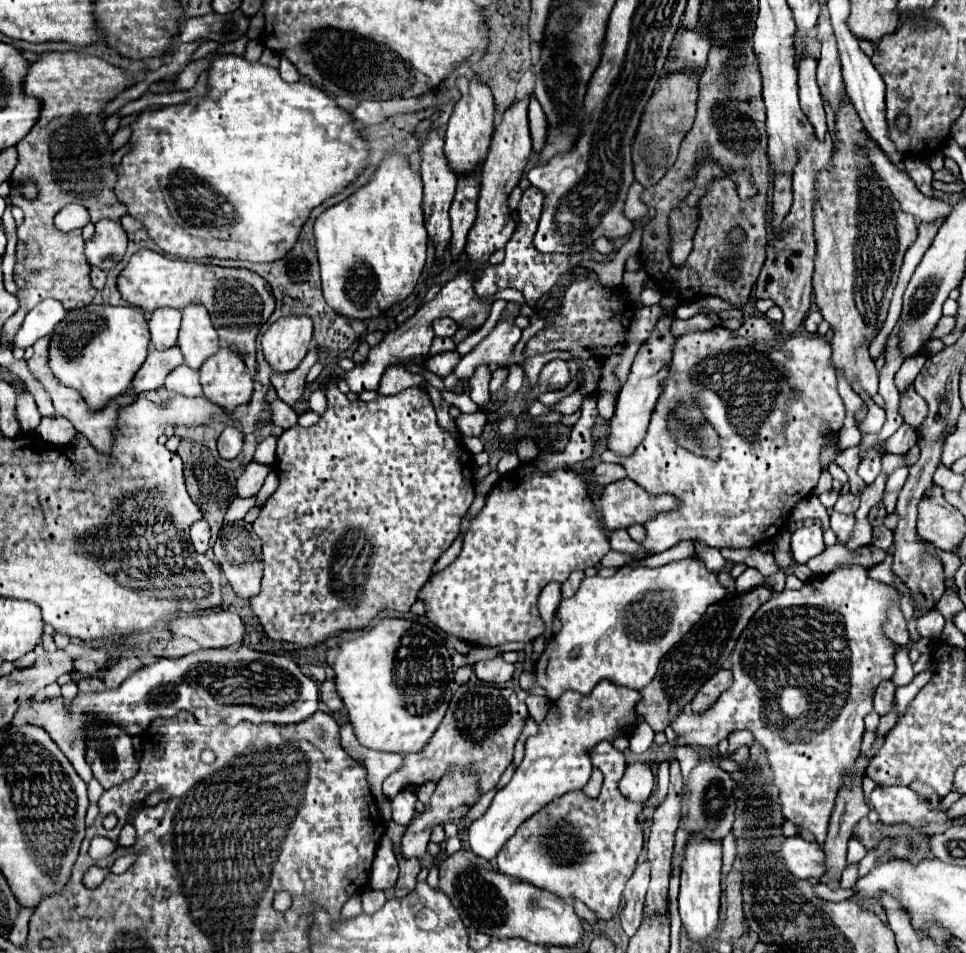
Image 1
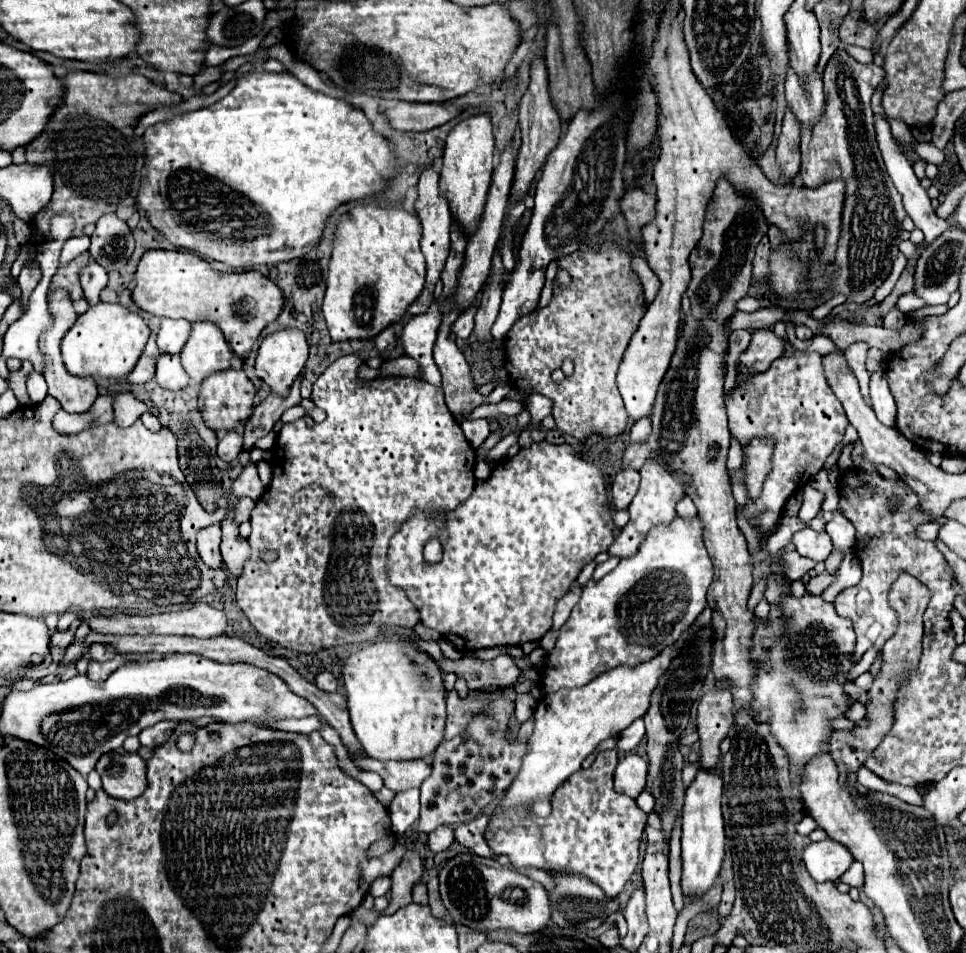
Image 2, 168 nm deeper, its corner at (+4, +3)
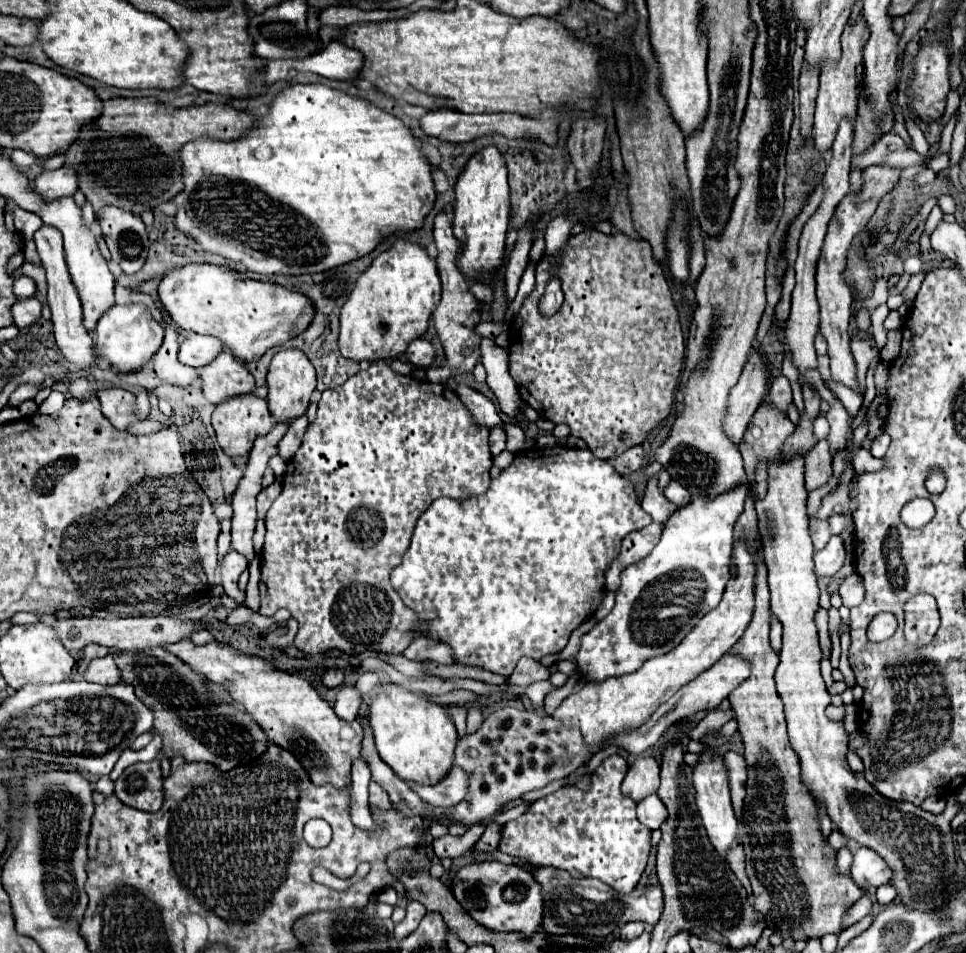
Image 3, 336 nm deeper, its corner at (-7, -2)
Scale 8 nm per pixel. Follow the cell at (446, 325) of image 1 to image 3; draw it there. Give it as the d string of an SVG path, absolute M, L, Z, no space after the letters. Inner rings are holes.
M482 339L480 343L482 351L482 363L486 367L486 383L494 391L494 395L500 401L500 409L506 415L516 415L520 411L518 407L518 387L516 381L508 373L508 355L502 347L498 347L492 339Z

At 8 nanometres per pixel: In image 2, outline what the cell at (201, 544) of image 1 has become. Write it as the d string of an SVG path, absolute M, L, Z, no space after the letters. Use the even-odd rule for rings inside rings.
M219 524L203 528L197 534L199 556L209 568L223 568L225 566L223 558L221 558L221 552L219 552L219 544L221 544L221 528L219 528Z

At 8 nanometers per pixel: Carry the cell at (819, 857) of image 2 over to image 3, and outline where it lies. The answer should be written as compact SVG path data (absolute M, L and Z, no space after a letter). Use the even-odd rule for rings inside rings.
M860 847L852 855L852 865L850 865L850 877L856 881L858 887L878 887L882 883L890 883L890 867L876 857L876 853L868 847Z

